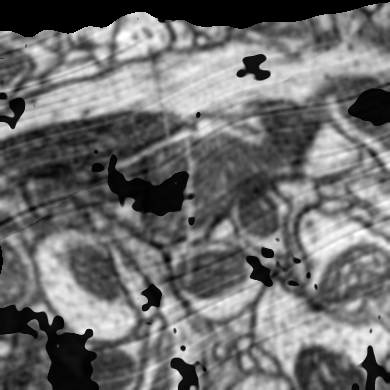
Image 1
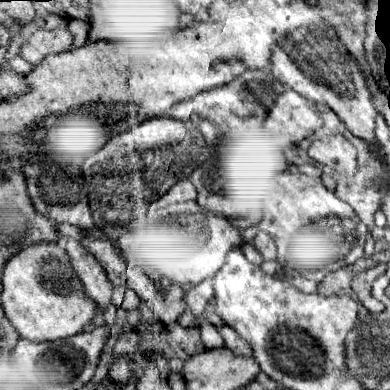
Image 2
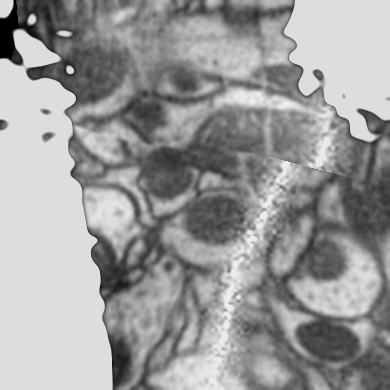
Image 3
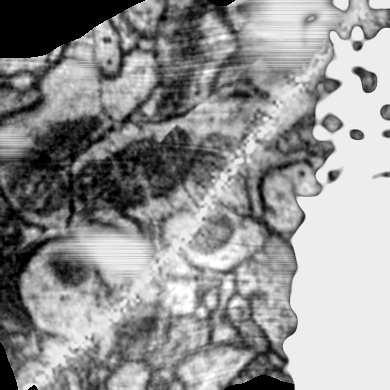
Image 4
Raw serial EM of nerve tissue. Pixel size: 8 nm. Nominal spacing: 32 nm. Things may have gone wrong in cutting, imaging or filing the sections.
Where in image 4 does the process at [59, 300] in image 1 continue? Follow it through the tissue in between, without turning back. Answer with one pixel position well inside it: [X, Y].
[60, 291]

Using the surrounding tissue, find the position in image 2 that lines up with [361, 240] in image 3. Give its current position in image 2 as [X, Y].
[20, 256]

